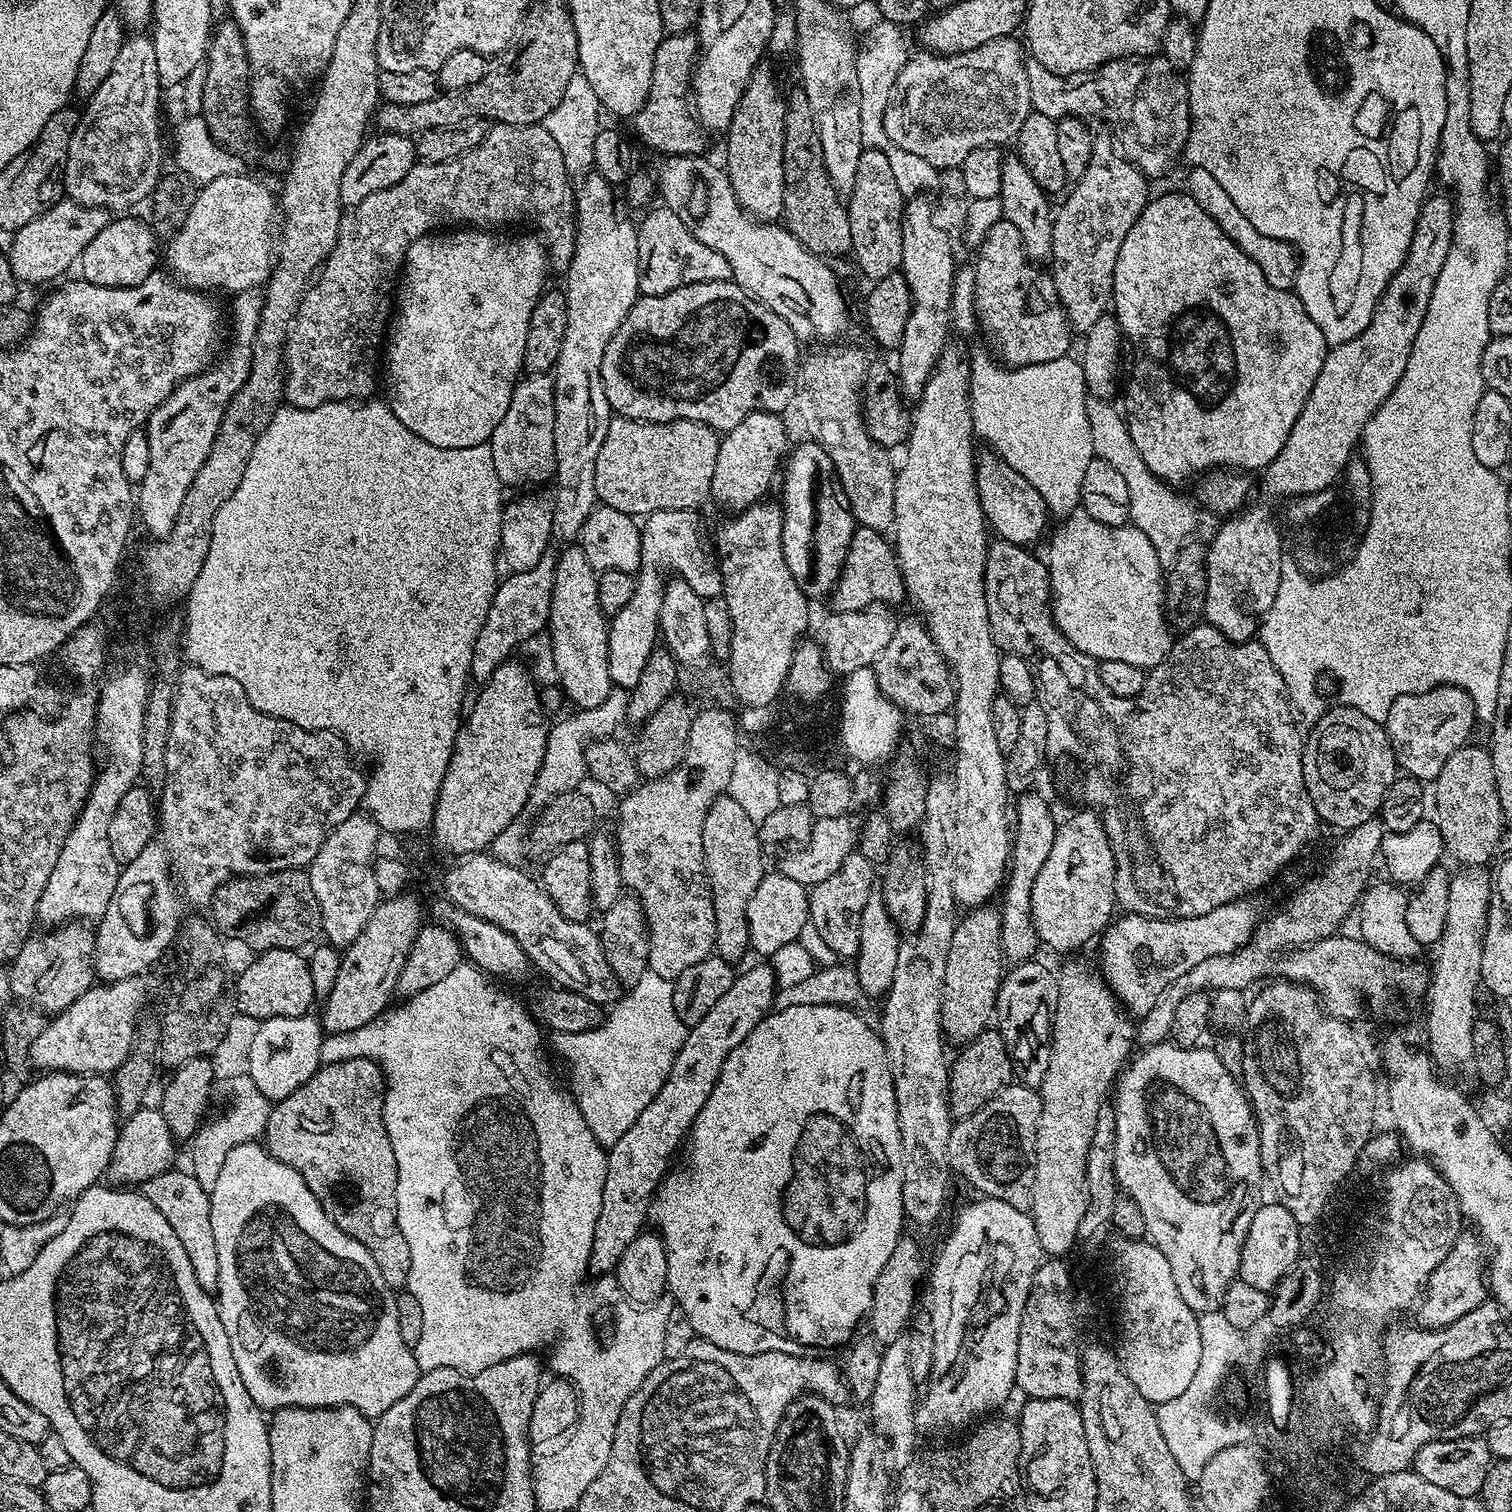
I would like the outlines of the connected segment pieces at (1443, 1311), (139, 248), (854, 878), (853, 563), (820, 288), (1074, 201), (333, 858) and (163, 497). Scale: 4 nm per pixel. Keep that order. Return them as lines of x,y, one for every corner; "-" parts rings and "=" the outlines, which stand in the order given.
1461,1230
1450,1254
1434,1266
1430,1278
1426,1281
1415,1305
1416,1316
1421,1328
1441,1328
1450,1322
1470,1314
1478,1306
1486,1303
1486,1248
1479,1235
1472,1230
=
112,218
107,226
80,255
78,268
81,268
83,279
94,282
98,286
111,288
129,288
138,286
151,272
157,271
156,247
158,241
151,227
140,220
124,220
128,218
=
859,850
852,852
830,878
811,885
808,893
809,914
811,924
818,928
823,941
834,952
837,958
855,957
858,950
858,930
862,926
862,910
866,907
866,898
874,890
872,884
874,866
=
857,527
853,531
842,574
830,593
832,612
857,612
863,608
871,608
874,604
897,606
896,604
905,603
904,579
896,560
896,550
884,539
881,533
869,528
=
707,155
665,156
659,162
654,184
663,207
670,209
698,238
730,262
732,279
759,304
765,304
795,330
801,341
836,342
848,328
848,304
840,280
827,259
816,256
787,227
749,216
730,186
727,171
711,164
=
1093,135
1090,166
1085,173
1067,189
1060,208
1055,209
1052,218
1052,258
1050,271
1054,278
1054,290
1058,290
1058,298
1064,307
1068,323
1073,333
1086,334
1109,311
1112,303
1112,275
1114,262
1118,258
1118,250
1122,246
1122,238
1130,234
1130,226
1138,222
1142,210
1148,205
1149,177
1140,172
1114,147
1111,135
=
357,814
346,818
324,839
318,854
306,871
314,898
318,898
320,911
320,931
323,939
328,939
337,950
350,947
362,934
370,914
381,902
378,878
372,869
377,859
376,843
382,838
379,825
367,814
=
247,288
235,293
231,300
232,336
236,341
229,346
228,353
224,357
221,355
203,372
181,380
176,389
148,415
146,431
150,442
150,466
135,493
134,508
149,537
158,540
166,538
166,534
174,530
178,510
182,510
182,498
186,498
190,482
194,482
198,470
202,470
202,462
206,462
214,446
226,406
234,394
242,390
250,374
252,340
256,337
258,310
264,304
264,288

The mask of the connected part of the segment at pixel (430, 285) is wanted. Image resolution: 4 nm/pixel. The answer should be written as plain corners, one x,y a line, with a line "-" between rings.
468,226
463,230
444,230
439,234
419,236
408,247
408,252
404,256
404,267
398,280
398,291
394,296
394,319
387,325
386,343
382,348
382,384
383,387
384,384
388,387
386,403
391,408
394,418
398,418
398,422
402,422
406,430
410,430
430,446
465,448
489,443
494,430
498,430
498,422
502,422
502,417
506,414
506,406
510,406
514,386
524,372
526,330
530,330
530,314
534,314
534,306
546,291
544,279
547,278
548,272
550,273
548,253
535,235
499,236
496,232
499,231

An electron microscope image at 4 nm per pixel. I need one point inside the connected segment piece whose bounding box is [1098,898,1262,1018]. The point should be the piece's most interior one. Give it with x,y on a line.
1139,955

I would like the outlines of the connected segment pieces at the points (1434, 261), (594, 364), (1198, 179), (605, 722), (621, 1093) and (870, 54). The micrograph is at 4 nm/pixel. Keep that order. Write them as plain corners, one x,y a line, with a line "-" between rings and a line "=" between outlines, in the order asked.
1432,194
1421,204
1410,250
1394,278
1390,278
1370,326
1358,338
1329,347
1322,370
1318,370
1318,382
1314,382
1314,390
1310,390
1306,406
1302,406
1302,414
1298,414
1290,438
1286,438
1286,446
1263,469
1264,488
1270,495
1291,498
1314,494
1341,479
1348,461
1353,459
1352,451
1357,451
1361,443
1366,422
1390,398
1390,390
1398,386
1398,378
1406,370
1414,338
1418,338
1426,306
1430,306
1430,294
1434,294
1438,270
1442,270
1446,254
1450,254
1455,217
1456,205
1451,195
=
588,174
575,185
576,198
576,245
574,258
566,269
568,288
563,289
566,298
566,338
562,338
562,354
551,373
554,382
554,450
556,451
556,496
551,497
553,504
552,535
553,541
572,542
577,539
586,522
586,518
596,507
594,490
594,466
598,462
598,450
606,442
606,430
614,413
606,398
602,382
602,354
610,346
610,338
622,326
622,318
630,314
630,306
640,296
640,259
638,258
638,228
620,213
616,205
613,185
599,174
=
1196,166
1191,171
1192,173
1188,176
1188,185
1186,185
1188,195
1194,198
1194,202
1198,202
1198,206
1202,206
1202,210
1206,210
1206,214
1210,214
1210,218
1214,218
1214,222
1218,222
1218,226
1222,226
1222,234
1226,234
1226,238
1230,238
1230,242
1234,242
1238,250
1242,250
1242,254
1258,262
1258,270
1266,274
1266,282
1270,282
1270,286
1278,286
1278,290
1287,292
1293,291
1296,269
1291,263
1288,265
1289,249
1284,241
1266,238
1266,234
1258,234
1258,230
1254,230
1254,225
1250,222
1246,222
1246,214
1242,214
1242,210
1234,206
1230,194
1222,190
1222,185
1214,179
1214,174
1210,174
1210,170
=
613,687
612,693
597,708
586,708
577,711
577,716
569,720
560,720
551,725
548,730
548,745
540,772
536,775
535,791
544,795
544,798
551,798
559,795
560,792
573,791
585,779
584,750
586,745
597,738
607,737
615,733
620,720
625,719
628,710
629,693
623,688
=
646,971
638,982
621,995
604,1021
594,1030
582,1030
574,1034
557,1032
550,1040
550,1048
557,1052
572,1067
572,1088
570,1095
576,1101
582,1118
586,1118
586,1126
590,1126
590,1134
605,1150
612,1148
634,1122
638,1122
638,1114
650,1106
654,1094
662,1090
666,1078
672,1069
674,1058
688,1037
688,1028
678,1018
678,1010
674,1010
674,983
658,974
=
879,19
871,28
865,44
857,51
857,72
860,87
860,119
862,142
867,147
881,147
884,142
884,112
893,92
898,74
910,58
903,29
894,23

